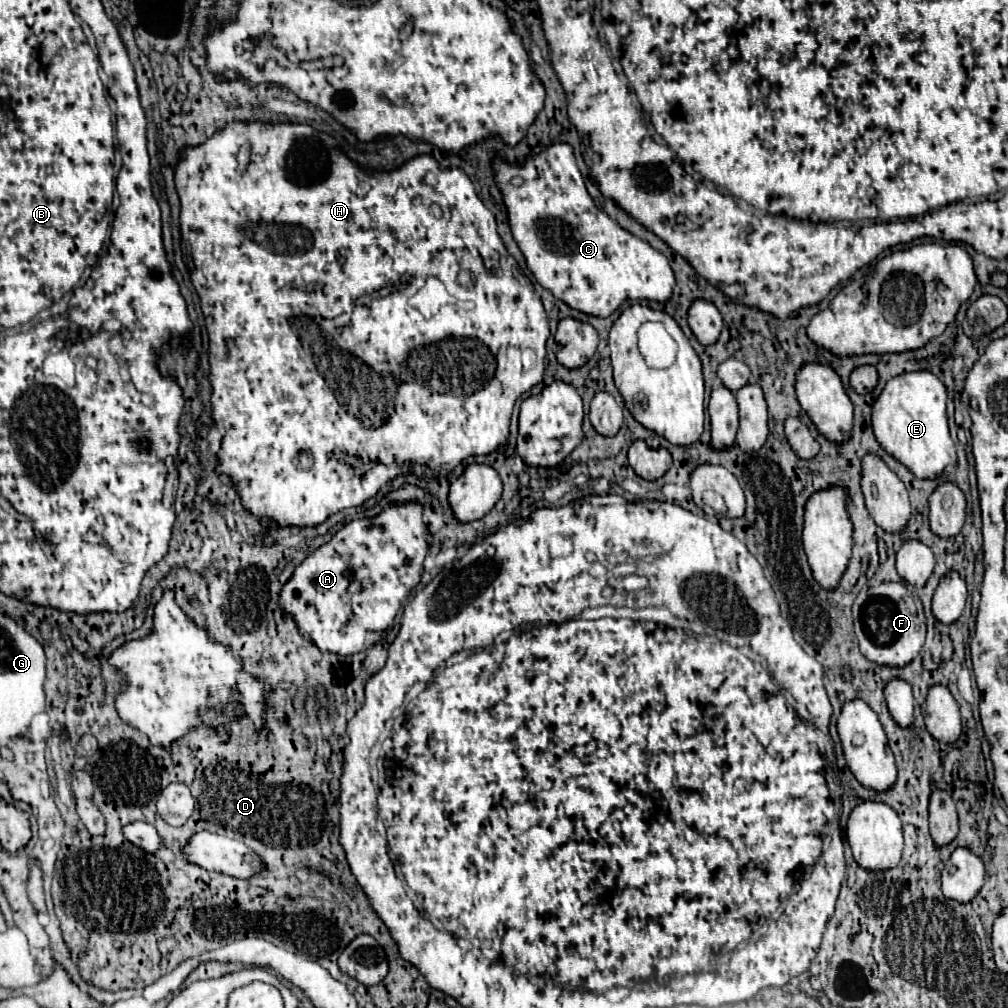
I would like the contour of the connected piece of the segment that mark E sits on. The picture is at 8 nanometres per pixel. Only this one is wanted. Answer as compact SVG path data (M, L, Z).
M907 372L889 380L873 402L871 426L877 442L887 454L905 464L917 478L939 478L947 466L957 464L955 444L947 426L947 390L943 382L927 372Z

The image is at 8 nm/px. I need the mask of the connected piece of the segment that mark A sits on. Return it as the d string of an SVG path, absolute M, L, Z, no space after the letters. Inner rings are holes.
M419 504L391 506L369 520L353 520L345 524L327 544L309 554L281 588L281 608L293 616L301 636L311 640L319 650L351 656L371 648L387 630L393 628L395 614L411 590L419 584L423 560L427 556L427 524L423 522L423 508ZM351 582L359 582L359 592L349 594Z

